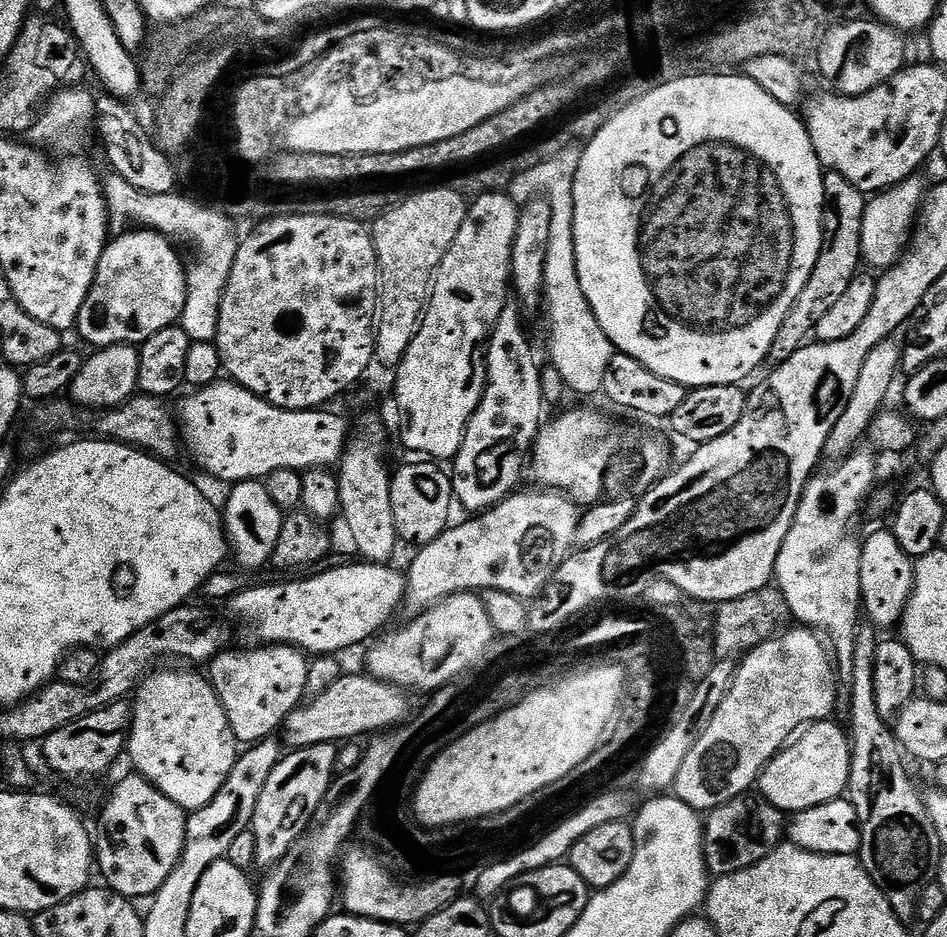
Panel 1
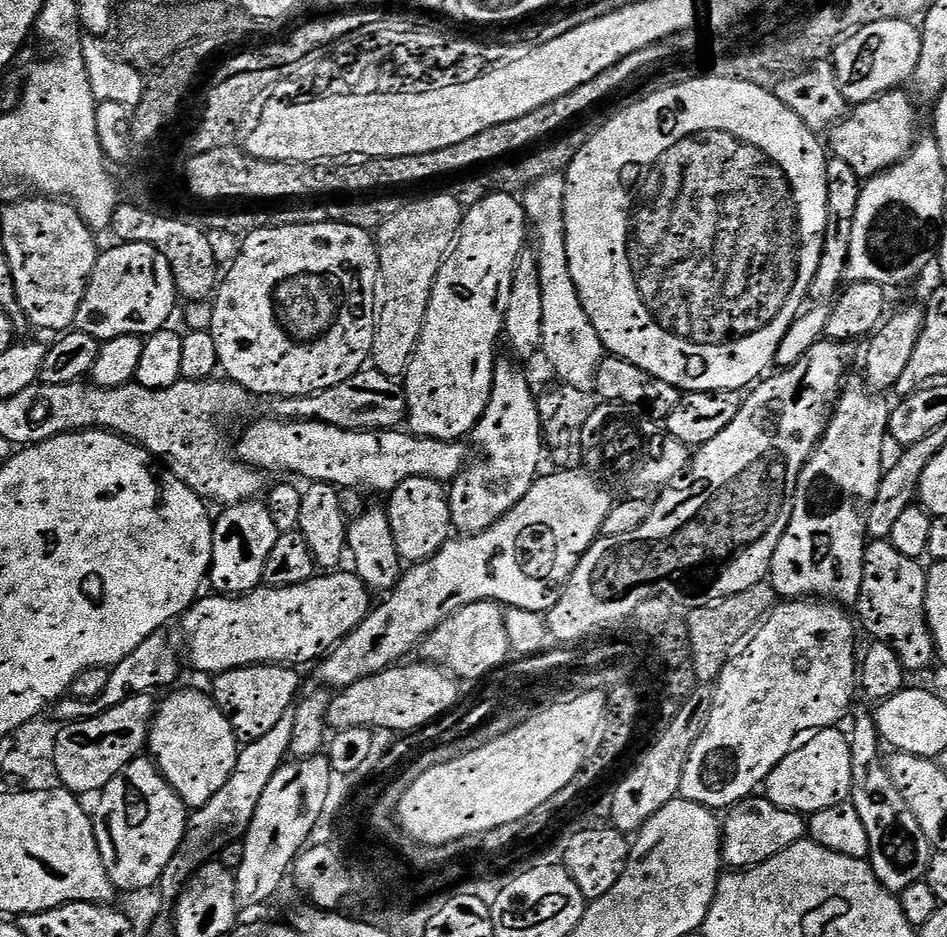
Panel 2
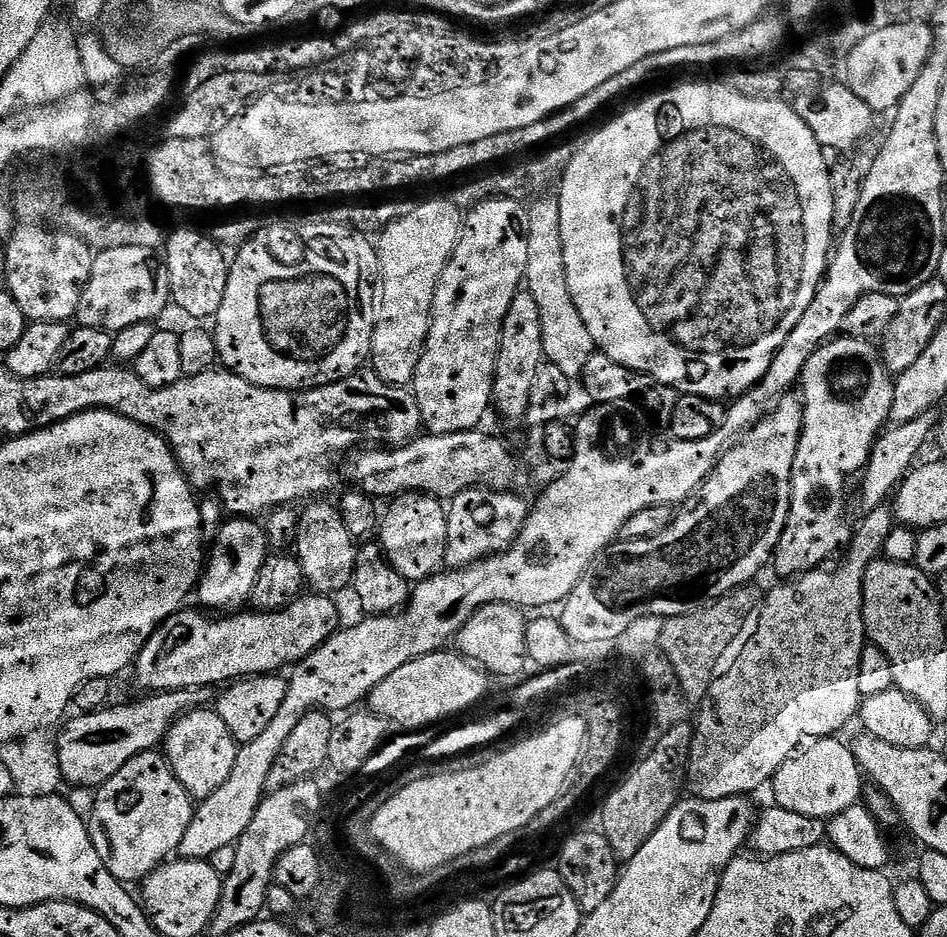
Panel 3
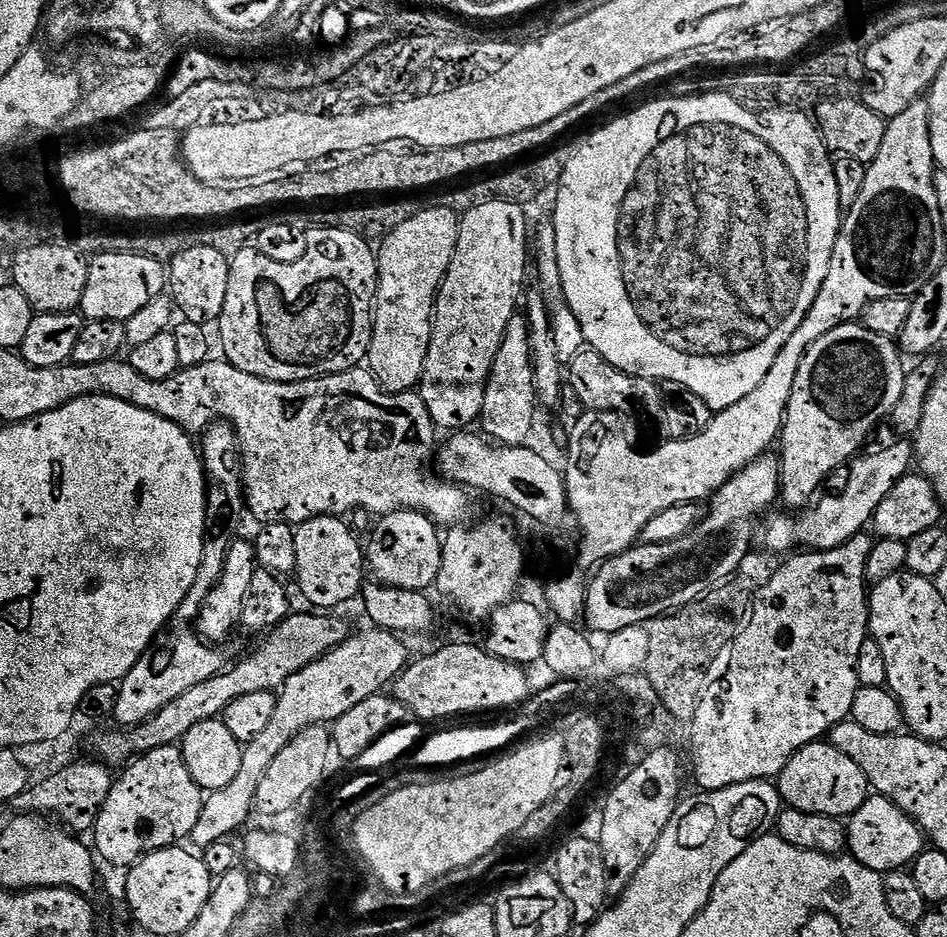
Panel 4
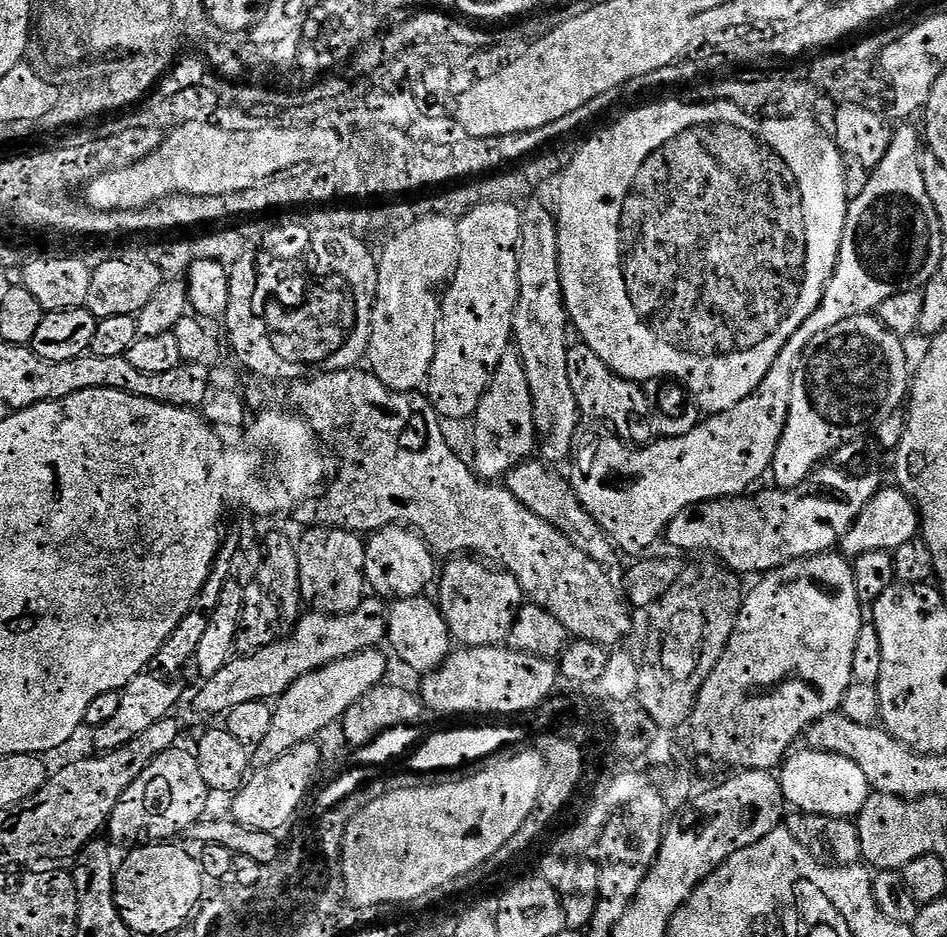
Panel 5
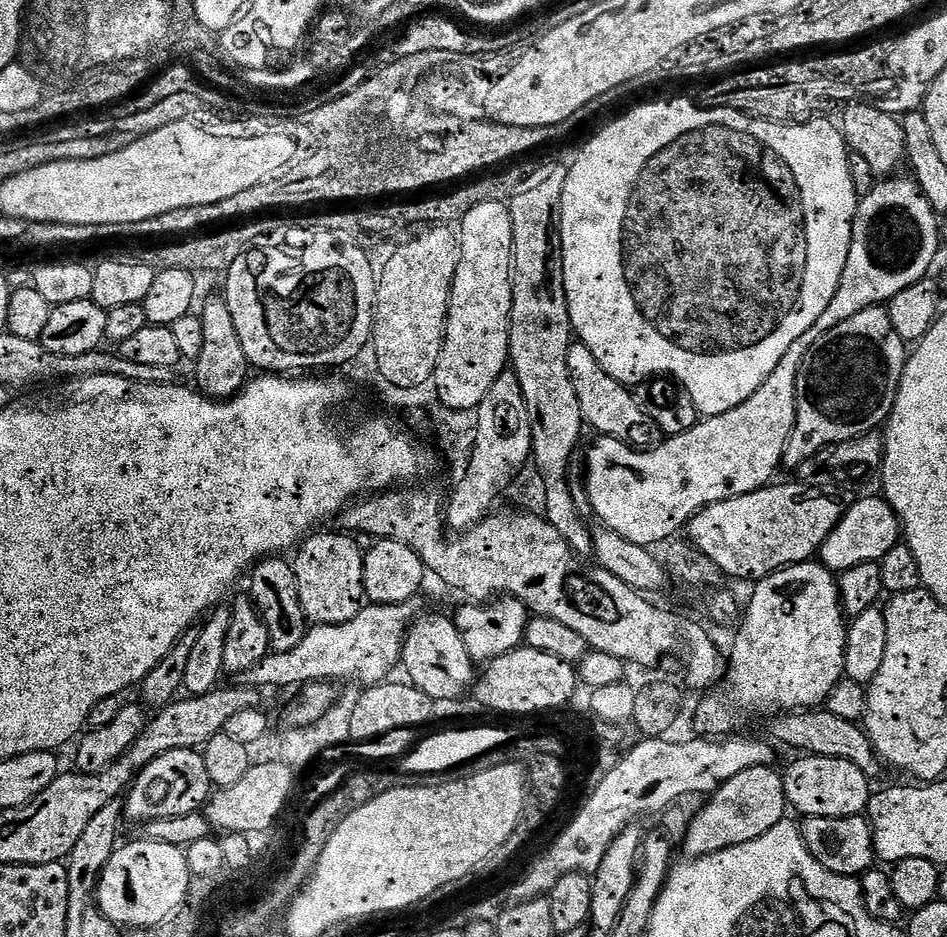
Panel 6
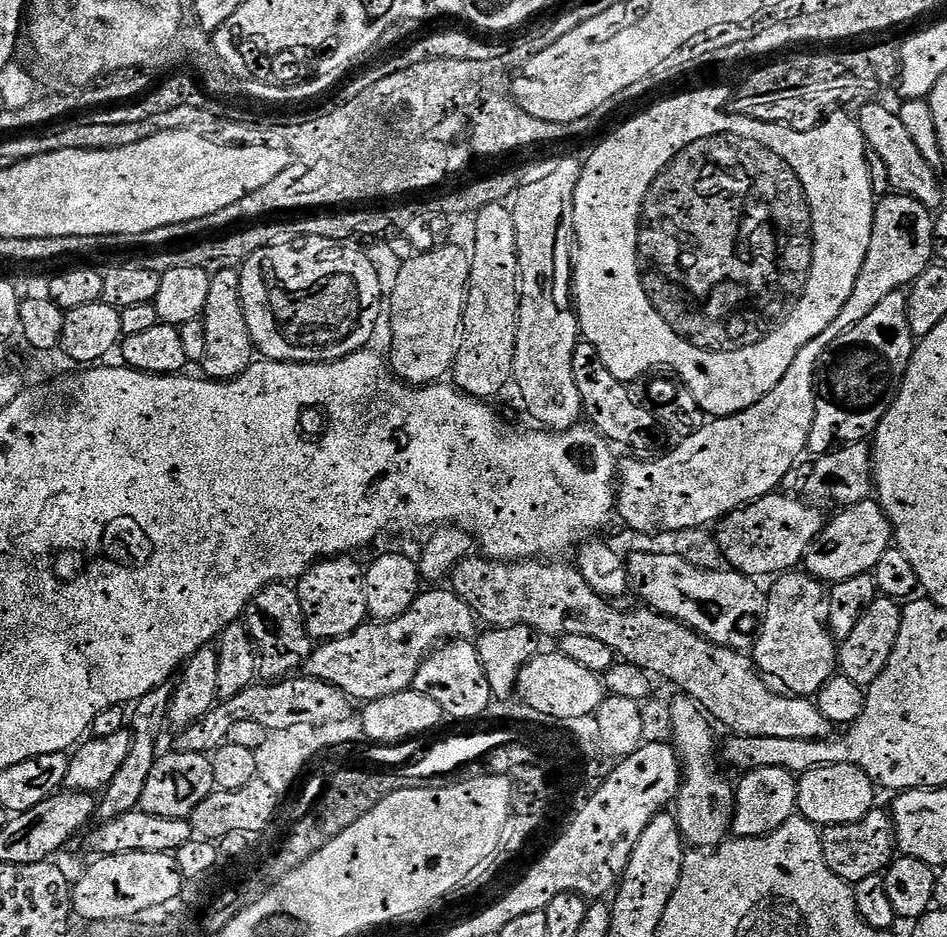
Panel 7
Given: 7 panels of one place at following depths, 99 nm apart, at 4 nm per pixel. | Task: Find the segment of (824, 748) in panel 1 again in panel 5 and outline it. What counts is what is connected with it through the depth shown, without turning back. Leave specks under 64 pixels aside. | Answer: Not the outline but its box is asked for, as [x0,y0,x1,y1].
[778,751,870,817]

